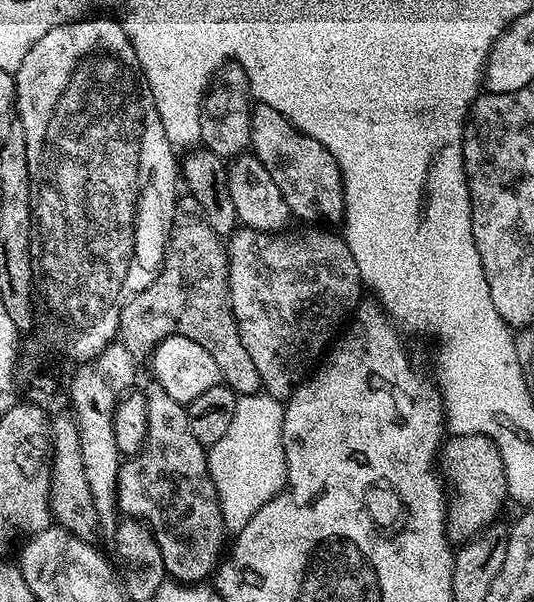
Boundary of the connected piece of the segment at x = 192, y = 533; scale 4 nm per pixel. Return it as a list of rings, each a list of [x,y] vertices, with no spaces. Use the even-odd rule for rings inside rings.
[[[156,384],[145,387],[144,393],[148,408],[148,436],[141,452],[129,455],[118,469],[118,508],[127,519],[138,519],[150,527],[163,553],[164,568],[173,581],[202,584],[217,571],[228,537],[216,484],[210,475],[208,450],[200,444],[200,440],[196,440],[196,436],[192,436],[183,403],[172,400],[172,396]]]

